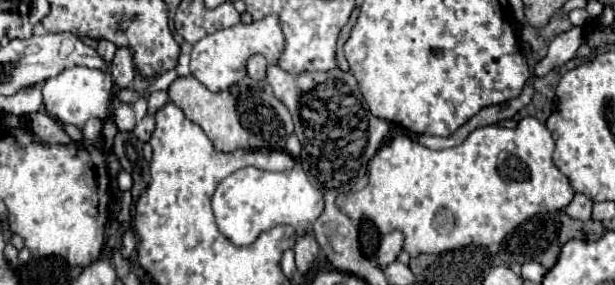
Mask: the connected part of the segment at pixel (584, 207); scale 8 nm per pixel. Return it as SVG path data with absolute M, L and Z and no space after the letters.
M576 193L574 199L570 201L570 205L564 209L572 219L578 219L578 221L588 221L592 217L592 205L594 201L582 193Z

